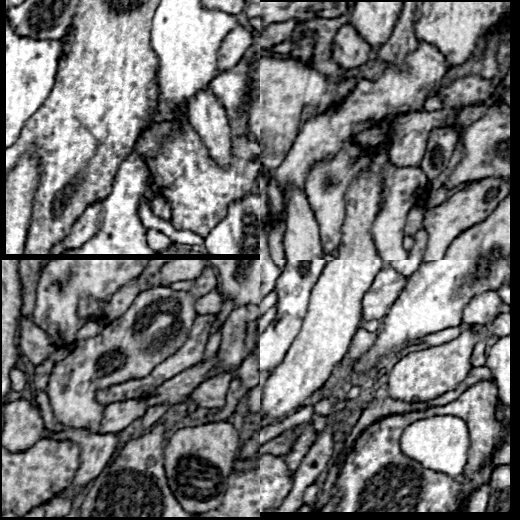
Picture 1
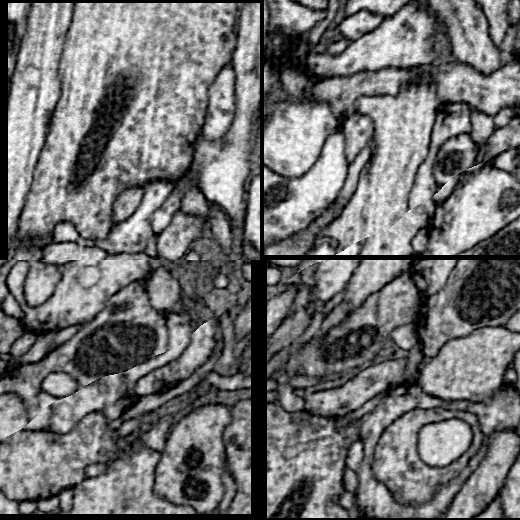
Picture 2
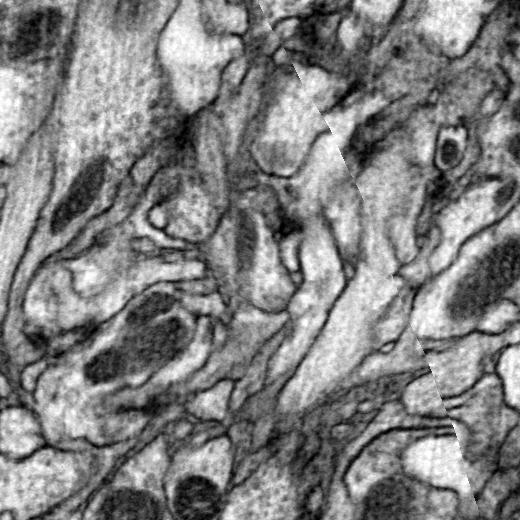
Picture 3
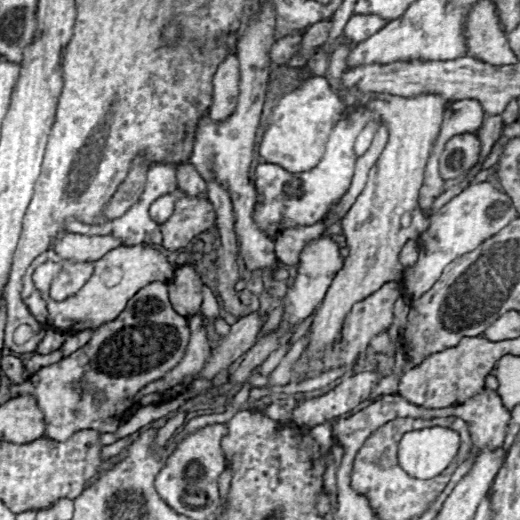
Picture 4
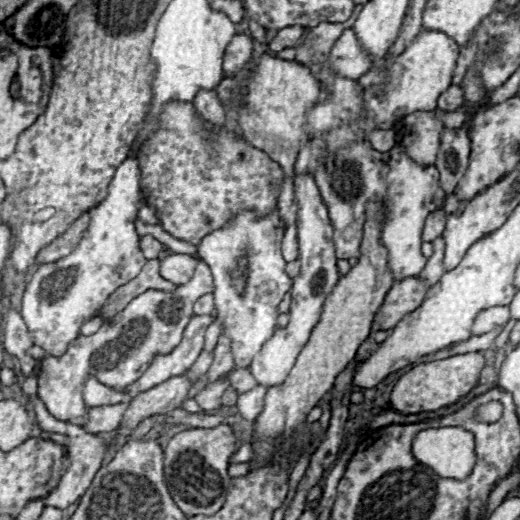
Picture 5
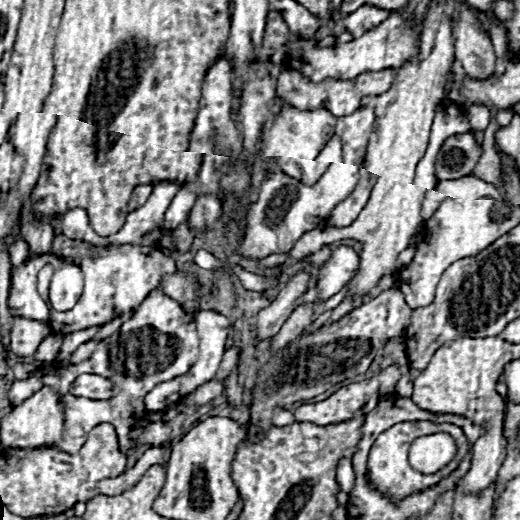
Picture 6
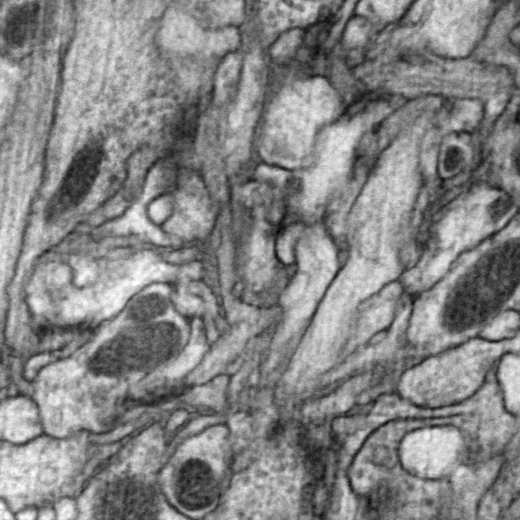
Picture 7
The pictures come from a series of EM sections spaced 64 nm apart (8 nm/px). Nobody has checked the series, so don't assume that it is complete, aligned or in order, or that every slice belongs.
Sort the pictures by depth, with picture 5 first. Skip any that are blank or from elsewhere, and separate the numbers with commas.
5, 1, 3, 7, 4, 2, 6

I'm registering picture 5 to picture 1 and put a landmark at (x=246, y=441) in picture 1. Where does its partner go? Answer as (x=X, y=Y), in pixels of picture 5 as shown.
(x=243, y=442)

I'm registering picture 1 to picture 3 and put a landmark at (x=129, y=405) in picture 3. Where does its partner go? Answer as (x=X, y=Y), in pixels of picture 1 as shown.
(x=132, y=395)

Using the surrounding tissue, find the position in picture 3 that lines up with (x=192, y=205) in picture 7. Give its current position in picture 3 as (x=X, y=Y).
(x=193, y=211)

